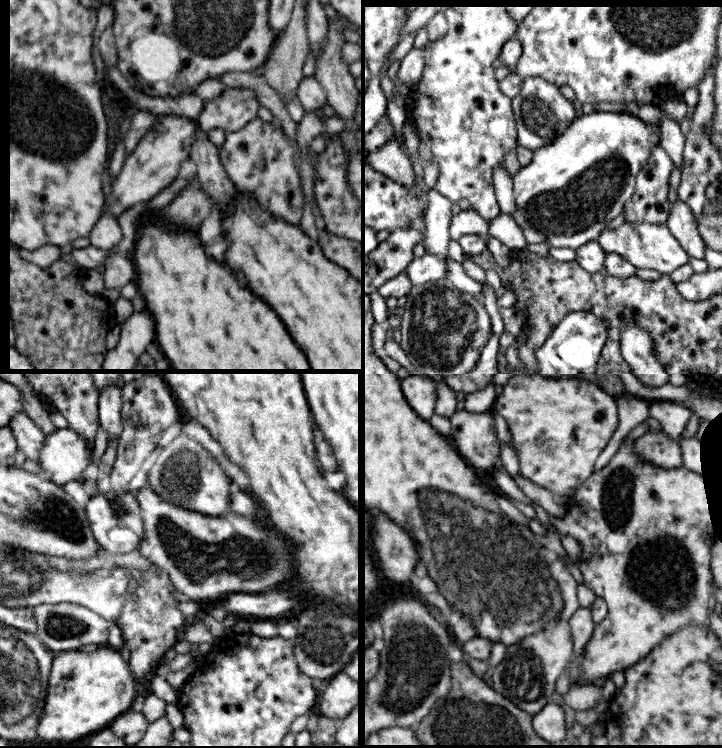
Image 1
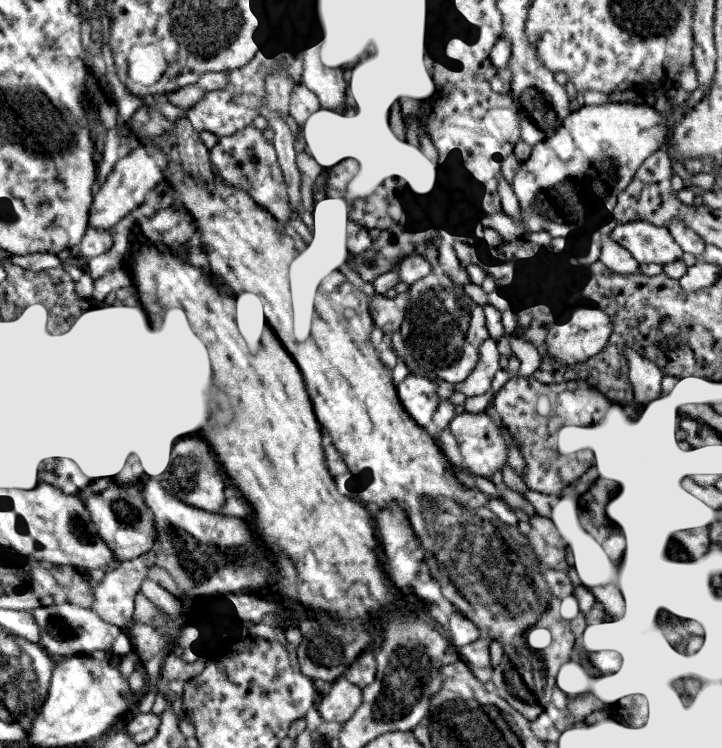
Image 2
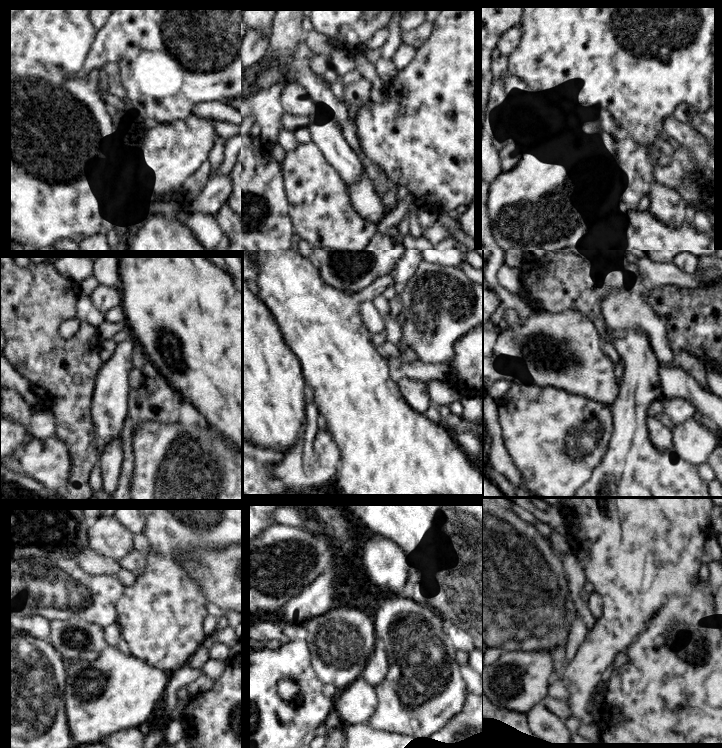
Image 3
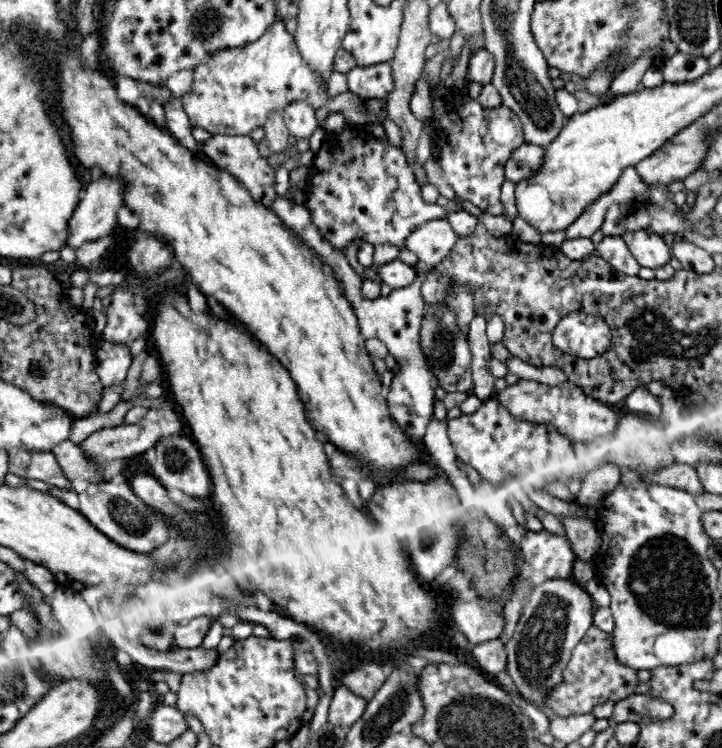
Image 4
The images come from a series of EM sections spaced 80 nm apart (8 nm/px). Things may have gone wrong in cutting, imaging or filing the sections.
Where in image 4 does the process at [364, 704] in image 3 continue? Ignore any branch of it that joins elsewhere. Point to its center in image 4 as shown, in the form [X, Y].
[345, 709]

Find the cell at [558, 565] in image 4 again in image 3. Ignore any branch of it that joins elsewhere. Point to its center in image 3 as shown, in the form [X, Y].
[639, 523]

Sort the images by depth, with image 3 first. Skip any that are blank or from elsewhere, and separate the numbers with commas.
3, 1, 2, 4

